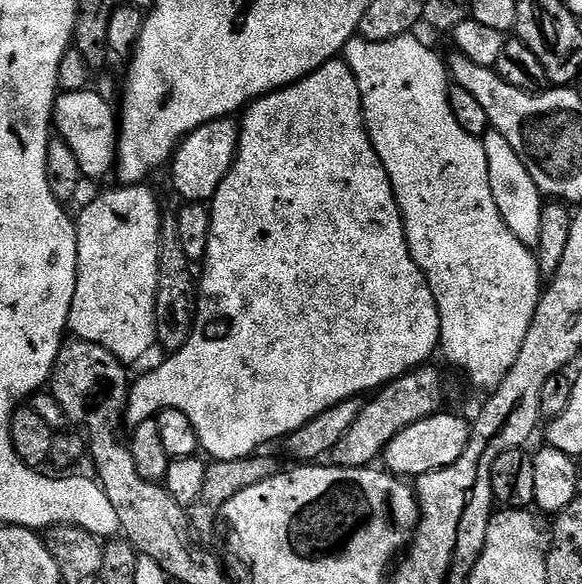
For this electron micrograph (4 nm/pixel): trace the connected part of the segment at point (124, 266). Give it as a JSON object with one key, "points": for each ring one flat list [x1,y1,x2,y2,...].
{"points":[[141,183,138,185,124,185,123,187,119,187,120,189,112,189,109,193,101,192,94,200,91,201,89,205,83,206,79,210,80,217,77,216,75,218,76,222,76,242,78,243,78,267,76,268,76,290,74,291,74,303,70,307,70,315,68,316,68,329,70,330,71,336,73,338,89,341,90,343,94,343,95,345,101,345,102,347,106,347,106,351,110,351,115,355,115,357,124,359,127,358,129,362,132,361,140,361,144,356,147,355,148,352,151,351,152,347,157,344,156,339,156,329,155,329,155,293,158,291,158,259,160,258,160,227,162,224,162,212,160,213,160,201,155,197,154,194,151,193,150,190,147,189,147,184]]}

